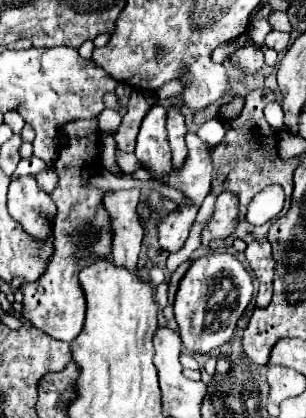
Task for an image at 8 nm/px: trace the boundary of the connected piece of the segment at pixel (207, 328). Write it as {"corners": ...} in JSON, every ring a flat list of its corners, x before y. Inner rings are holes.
{"corners":[[216,252,196,258,180,280,174,300,174,314,184,346,194,354,206,354,226,344,232,338,236,322,244,314,250,298,252,276,234,254]]}

